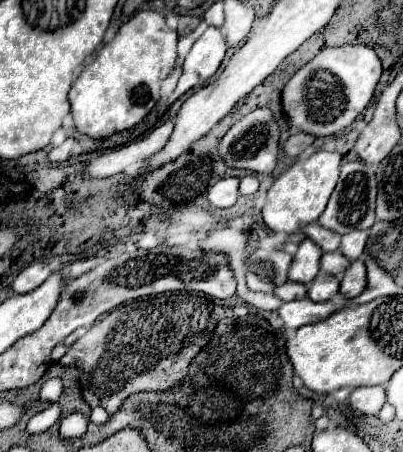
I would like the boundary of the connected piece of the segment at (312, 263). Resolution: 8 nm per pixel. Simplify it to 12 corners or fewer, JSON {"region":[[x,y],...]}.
{"region":[[311,239],[299,243],[287,277],[307,285],[323,251]]}

